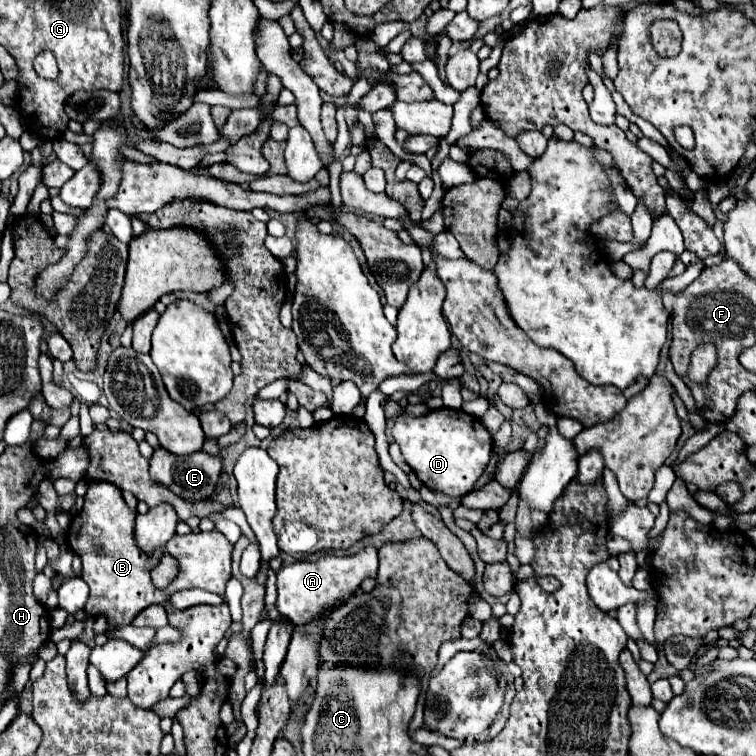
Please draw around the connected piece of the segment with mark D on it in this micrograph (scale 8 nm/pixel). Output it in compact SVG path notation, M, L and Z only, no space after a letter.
M441 407L423 417L401 415L395 419L391 435L419 481L425 487L451 497L463 497L473 489L493 453L493 437L487 427L479 417L473 417L461 409Z

